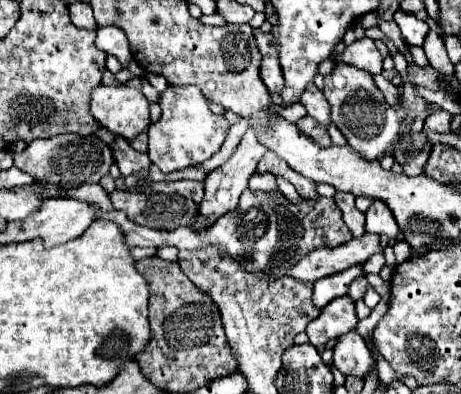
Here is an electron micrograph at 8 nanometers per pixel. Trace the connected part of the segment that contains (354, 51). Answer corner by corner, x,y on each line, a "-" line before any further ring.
359,38
353,44
349,44
345,48
345,52
341,56
335,58
337,62
345,62
351,66
359,66
361,70
367,70
371,74
381,74
383,72
383,64
381,64
381,54
375,48
375,42
371,38

